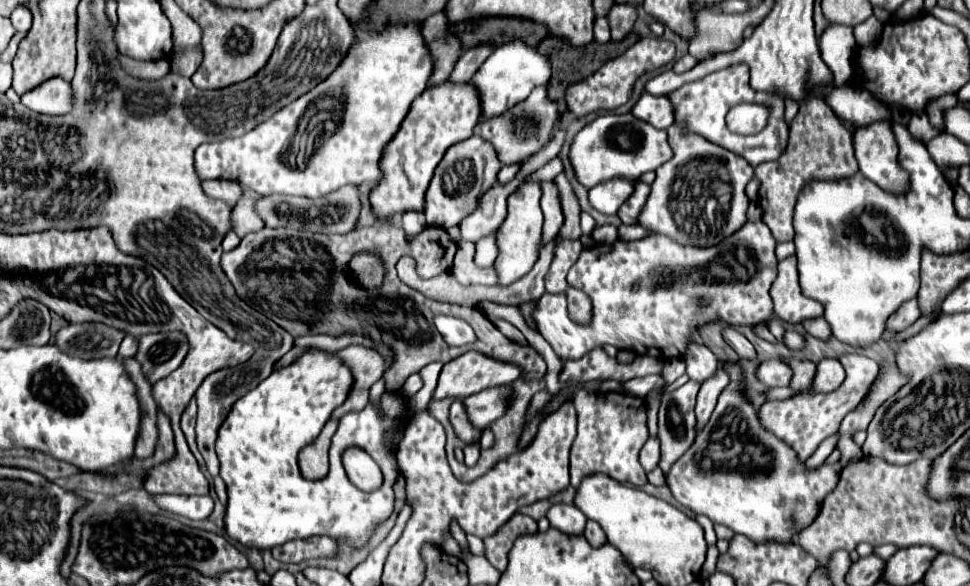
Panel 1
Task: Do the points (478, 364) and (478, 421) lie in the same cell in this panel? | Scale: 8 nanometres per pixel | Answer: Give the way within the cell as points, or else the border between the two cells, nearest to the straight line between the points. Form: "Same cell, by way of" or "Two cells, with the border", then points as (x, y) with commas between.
Two cells, with the border (463, 400), (469, 397), (469, 395), (480, 393), (482, 390), (488, 388), (493, 388), (501, 385), (510, 385)

